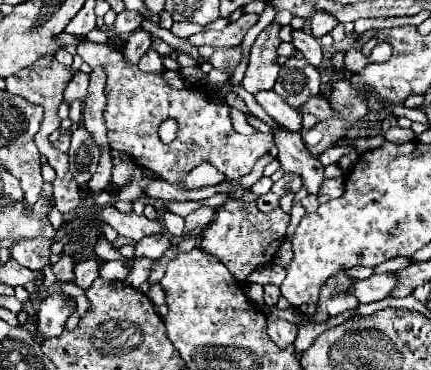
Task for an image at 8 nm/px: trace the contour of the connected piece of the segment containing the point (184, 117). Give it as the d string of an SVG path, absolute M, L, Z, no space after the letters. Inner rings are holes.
M81 42L77 54L91 66L103 68L107 74L105 96L107 108L103 112L107 138L111 150L129 154L135 164L151 170L155 176L167 180L169 184L179 184L193 168L203 162L213 164L227 182L239 180L249 174L255 162L267 154L273 146L273 136L263 132L253 132L251 136L241 136L231 126L229 106L215 104L205 96L201 86L185 86L183 90L171 88L163 80L163 72L141 72L135 64L127 64L121 52L111 50L107 44ZM173 118L177 122L177 136L171 144L163 144L157 130L161 122Z

